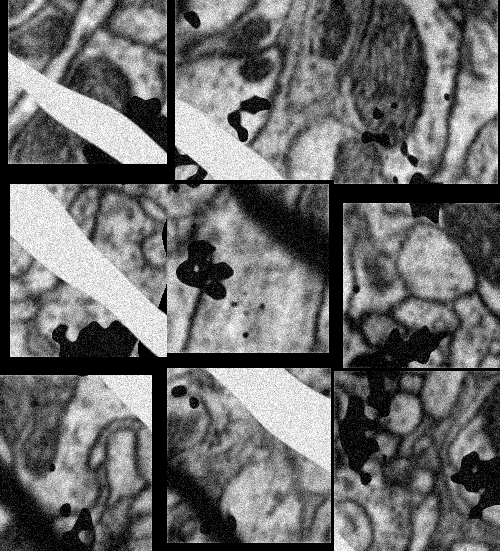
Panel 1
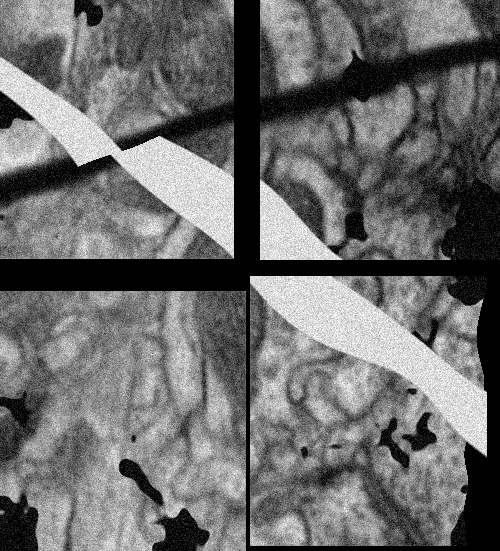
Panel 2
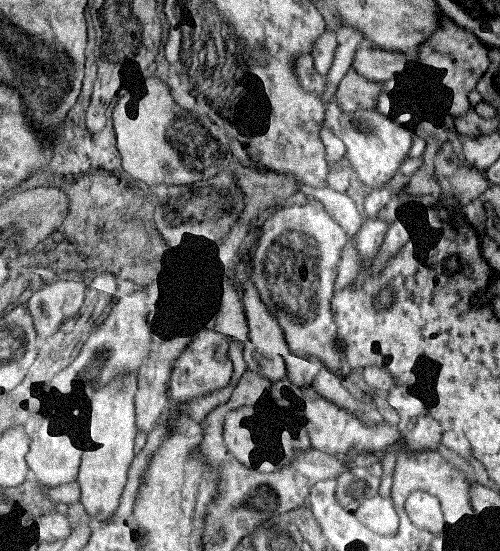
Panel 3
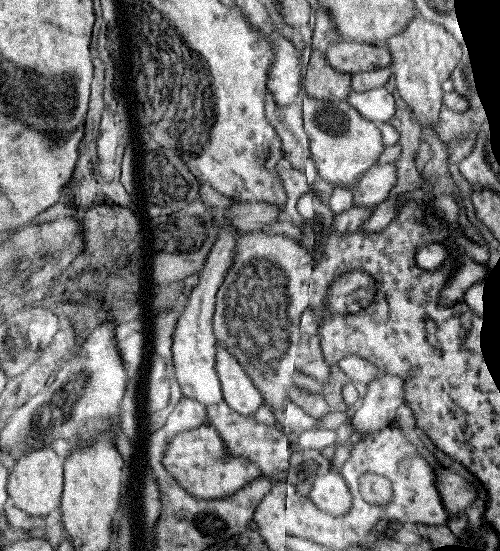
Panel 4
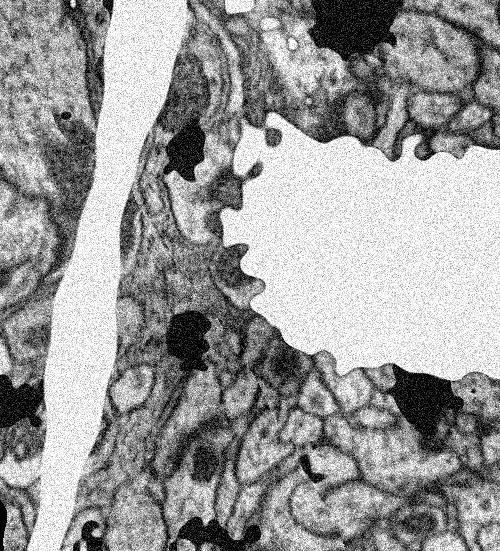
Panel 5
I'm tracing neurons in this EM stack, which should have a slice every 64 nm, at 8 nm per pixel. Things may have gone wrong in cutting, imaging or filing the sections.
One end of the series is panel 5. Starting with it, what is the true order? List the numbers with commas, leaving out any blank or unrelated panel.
5, 3, 4, 2, 1

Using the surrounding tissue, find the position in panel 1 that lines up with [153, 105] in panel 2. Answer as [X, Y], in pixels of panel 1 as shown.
[334, 109]

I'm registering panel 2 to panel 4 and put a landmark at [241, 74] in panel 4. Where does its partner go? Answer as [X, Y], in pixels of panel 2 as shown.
[302, 60]

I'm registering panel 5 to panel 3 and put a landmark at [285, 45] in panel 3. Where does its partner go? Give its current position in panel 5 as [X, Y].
[343, 96]

